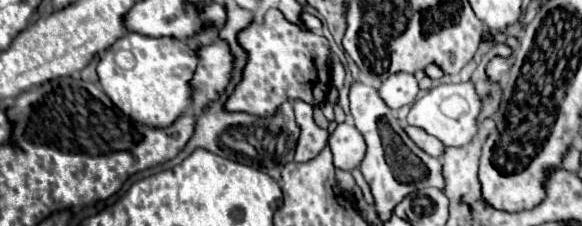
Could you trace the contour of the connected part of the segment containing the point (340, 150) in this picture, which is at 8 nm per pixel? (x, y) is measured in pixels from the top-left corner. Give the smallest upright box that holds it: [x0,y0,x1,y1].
[328,123,366,171]

